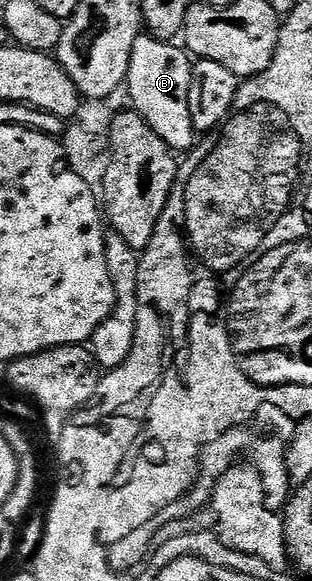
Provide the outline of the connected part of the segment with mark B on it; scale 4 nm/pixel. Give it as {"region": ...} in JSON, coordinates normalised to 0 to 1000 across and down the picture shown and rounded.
{"region":[[[478,60],[442,64],[423,81],[423,102],[410,108],[410,129],[397,146],[410,155],[410,174],[426,193],[465,205],[474,219],[487,219],[487,225],[532,251],[561,260],[606,260],[628,248],[615,191],[603,191],[615,98],[593,83],[567,84],[564,79],[567,76],[516,71],[506,64]]]}

